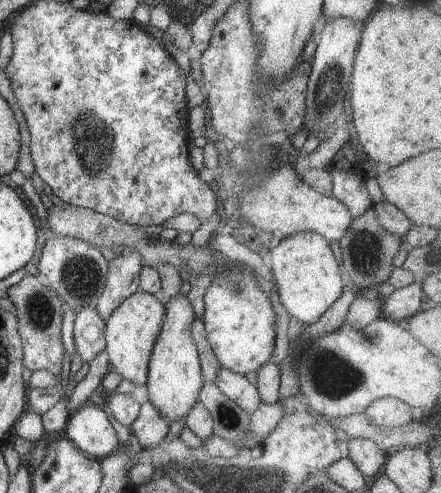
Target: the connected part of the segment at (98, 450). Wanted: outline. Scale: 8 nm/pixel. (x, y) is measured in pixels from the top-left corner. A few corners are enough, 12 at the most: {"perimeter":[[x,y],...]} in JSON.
{"perimeter":[[90,402],[61,435],[100,461],[120,449],[106,413]]}

